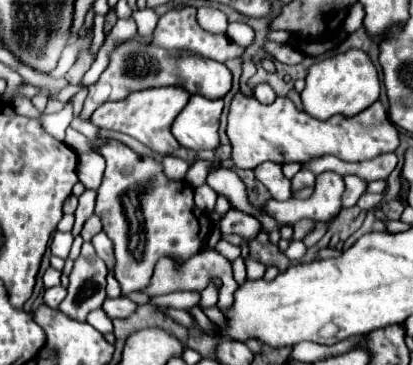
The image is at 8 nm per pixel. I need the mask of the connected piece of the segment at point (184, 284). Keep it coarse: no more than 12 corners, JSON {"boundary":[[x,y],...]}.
{"boundary":[[217,249],[177,263],[163,257],[145,293],[203,291],[221,277],[219,309],[233,307],[239,285]]}

